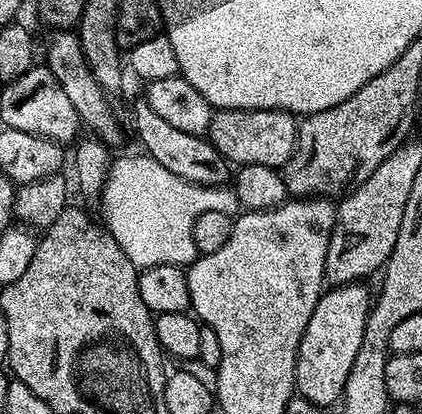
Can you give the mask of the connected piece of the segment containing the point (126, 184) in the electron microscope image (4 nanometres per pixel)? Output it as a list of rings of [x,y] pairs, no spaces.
[[[146,153],[139,155],[123,155],[114,160],[107,174],[107,180],[101,192],[103,199],[103,219],[111,236],[121,245],[125,257],[133,261],[137,269],[152,267],[153,265],[177,265],[186,268],[195,262],[199,255],[197,245],[193,241],[193,225],[197,217],[206,211],[216,211],[231,215],[240,210],[239,202],[234,190],[230,186],[202,187],[193,185],[189,181],[181,181],[181,177],[169,173],[165,165],[153,161],[153,157]]]

